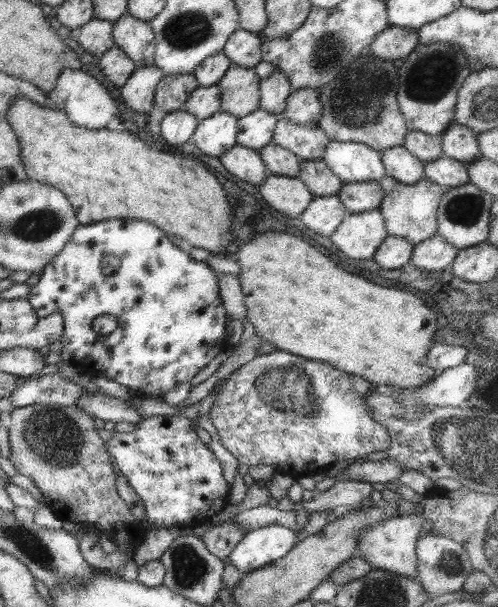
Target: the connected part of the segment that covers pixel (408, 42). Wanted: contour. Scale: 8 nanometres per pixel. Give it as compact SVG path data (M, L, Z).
M388 24L383 32L368 44L366 52L391 62L400 62L415 48L418 34L411 28L401 28Z

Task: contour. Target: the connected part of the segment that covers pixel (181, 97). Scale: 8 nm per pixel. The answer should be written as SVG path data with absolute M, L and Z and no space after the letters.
M193 74L163 75L157 83L154 96L154 108L163 112L181 109L187 97L198 87Z

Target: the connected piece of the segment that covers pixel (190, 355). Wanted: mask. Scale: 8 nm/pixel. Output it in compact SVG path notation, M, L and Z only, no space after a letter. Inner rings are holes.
M121 218L101 220L101 222L77 226L65 247L53 257L50 264L47 264L41 270L37 284L29 287L29 292L25 298L35 311L35 316L44 317L53 311L61 313L63 319L59 340L61 342L61 362L73 365L73 368L76 368L80 374L88 376L103 375L109 380L117 382L117 384L125 385L125 388L130 391L139 392L141 390L141 392L145 392L150 397L160 398L172 388L191 380L217 354L230 349L226 342L227 316L224 314L223 306L221 306L222 301L218 291L217 274L207 265L207 263L195 261L189 257L189 254L181 252L178 246L174 246L172 242L169 242L167 236L159 228L155 228L153 224L147 224L143 220ZM101 314L111 314L111 316L116 316L117 319L117 328L107 336L95 334L91 330L91 321L93 318L101 316Z

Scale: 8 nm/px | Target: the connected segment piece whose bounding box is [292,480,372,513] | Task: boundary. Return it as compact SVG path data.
M358 480L335 481L325 492L315 493L309 502L295 503L292 510L303 508L308 513L322 510L341 511L356 508L356 506L371 494L371 483Z

